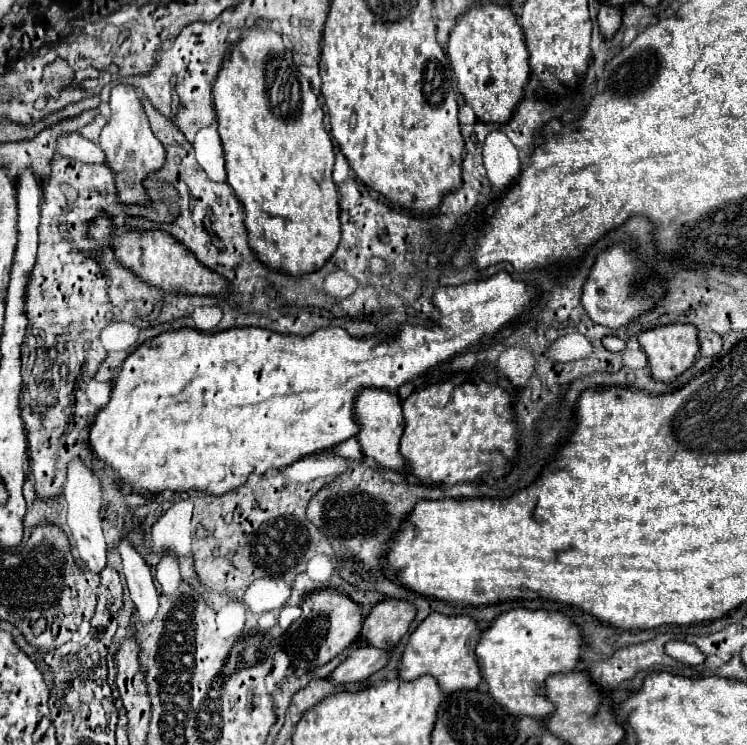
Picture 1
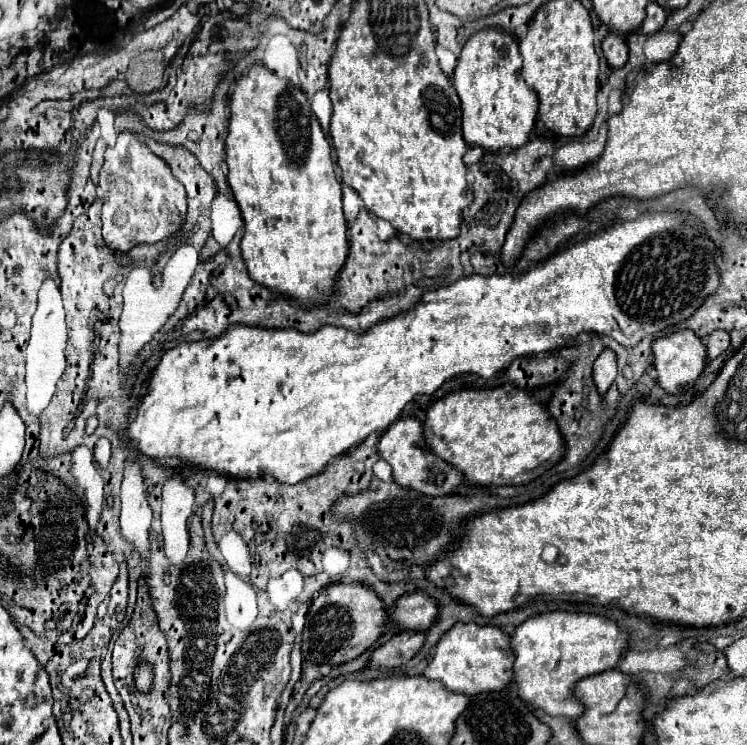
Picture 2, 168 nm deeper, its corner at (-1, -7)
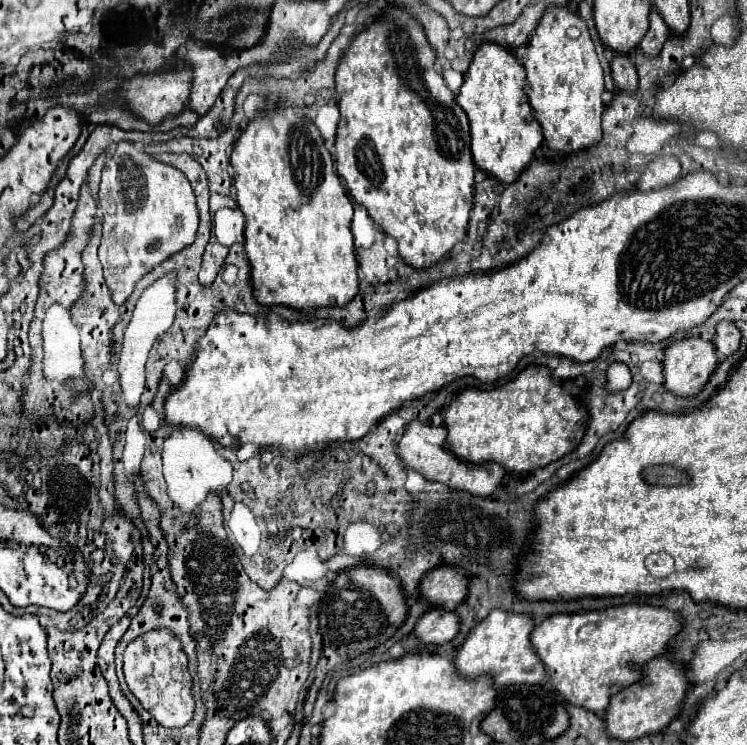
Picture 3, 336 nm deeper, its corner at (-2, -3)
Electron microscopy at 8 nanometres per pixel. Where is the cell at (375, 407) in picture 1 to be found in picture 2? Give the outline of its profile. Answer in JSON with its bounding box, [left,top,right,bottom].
[377,416,463,496]

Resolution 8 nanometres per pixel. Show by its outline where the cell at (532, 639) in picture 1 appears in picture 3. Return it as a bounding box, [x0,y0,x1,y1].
[532,604,682,712]

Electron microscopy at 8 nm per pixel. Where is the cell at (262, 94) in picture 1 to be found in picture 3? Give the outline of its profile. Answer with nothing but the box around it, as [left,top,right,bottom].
[232,108,358,310]

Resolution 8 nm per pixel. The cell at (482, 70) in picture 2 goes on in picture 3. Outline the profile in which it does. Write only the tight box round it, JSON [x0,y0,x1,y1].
[456,44,544,184]

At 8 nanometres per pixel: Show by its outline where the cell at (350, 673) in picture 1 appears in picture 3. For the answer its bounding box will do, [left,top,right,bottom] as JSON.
[414,608,460,644]

